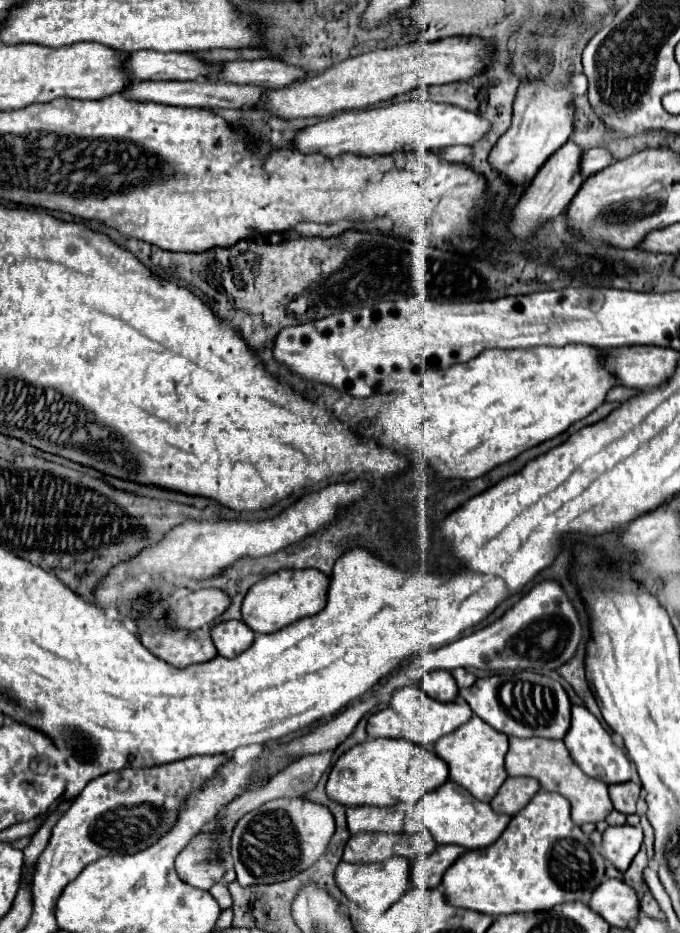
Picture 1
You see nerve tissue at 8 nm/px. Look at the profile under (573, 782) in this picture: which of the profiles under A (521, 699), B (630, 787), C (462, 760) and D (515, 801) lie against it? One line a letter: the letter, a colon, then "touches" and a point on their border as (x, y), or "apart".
A: touches (536, 736)
B: touches (610, 797)
C: touches (505, 756)
D: touches (529, 777)

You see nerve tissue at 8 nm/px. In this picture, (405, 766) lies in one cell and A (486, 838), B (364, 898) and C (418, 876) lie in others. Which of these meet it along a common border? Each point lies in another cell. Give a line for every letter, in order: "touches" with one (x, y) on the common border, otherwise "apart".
A: touches (435, 788)
B: apart
C: apart

